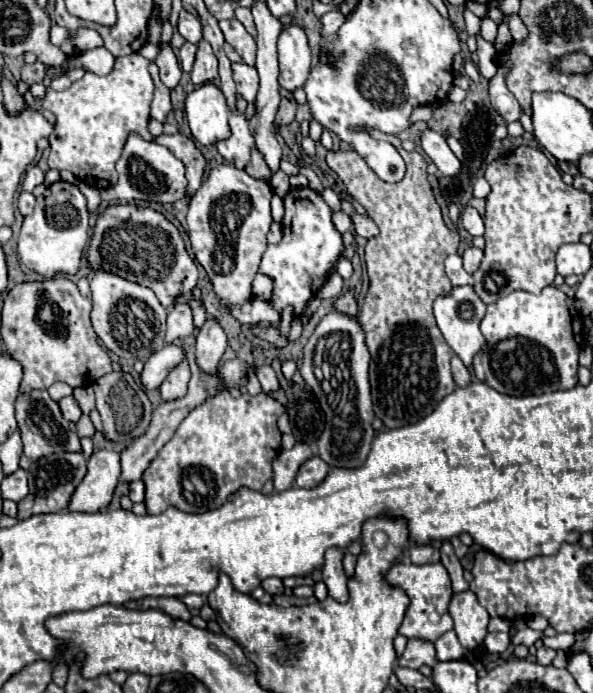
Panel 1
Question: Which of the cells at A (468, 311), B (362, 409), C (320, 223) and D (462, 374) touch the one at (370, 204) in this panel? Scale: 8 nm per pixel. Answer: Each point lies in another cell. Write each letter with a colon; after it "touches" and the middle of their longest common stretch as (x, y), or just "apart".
A: touches (437, 324)
B: touches (368, 364)
C: apart
D: touches (451, 371)

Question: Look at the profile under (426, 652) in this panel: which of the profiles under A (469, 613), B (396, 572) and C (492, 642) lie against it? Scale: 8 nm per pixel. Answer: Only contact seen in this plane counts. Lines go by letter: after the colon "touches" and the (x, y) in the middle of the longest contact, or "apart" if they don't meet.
A: apart
B: touches (422, 638)
C: apart

